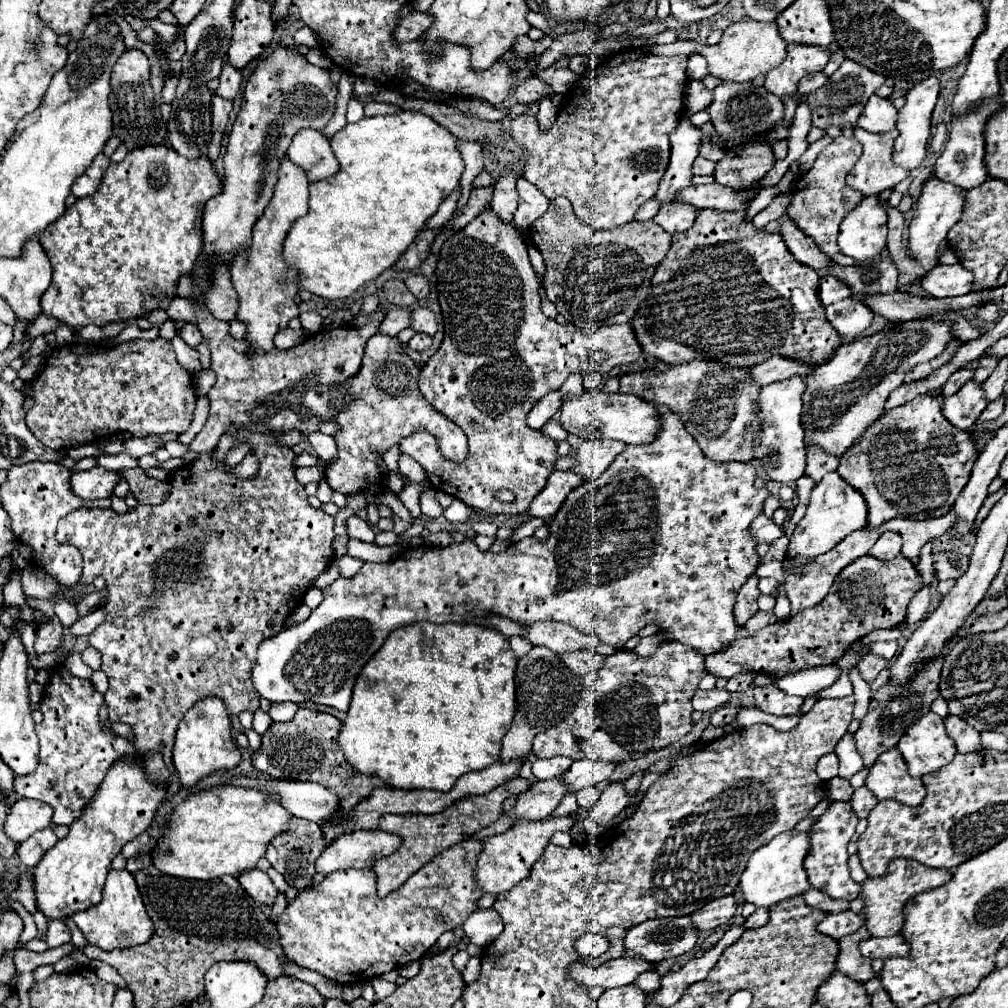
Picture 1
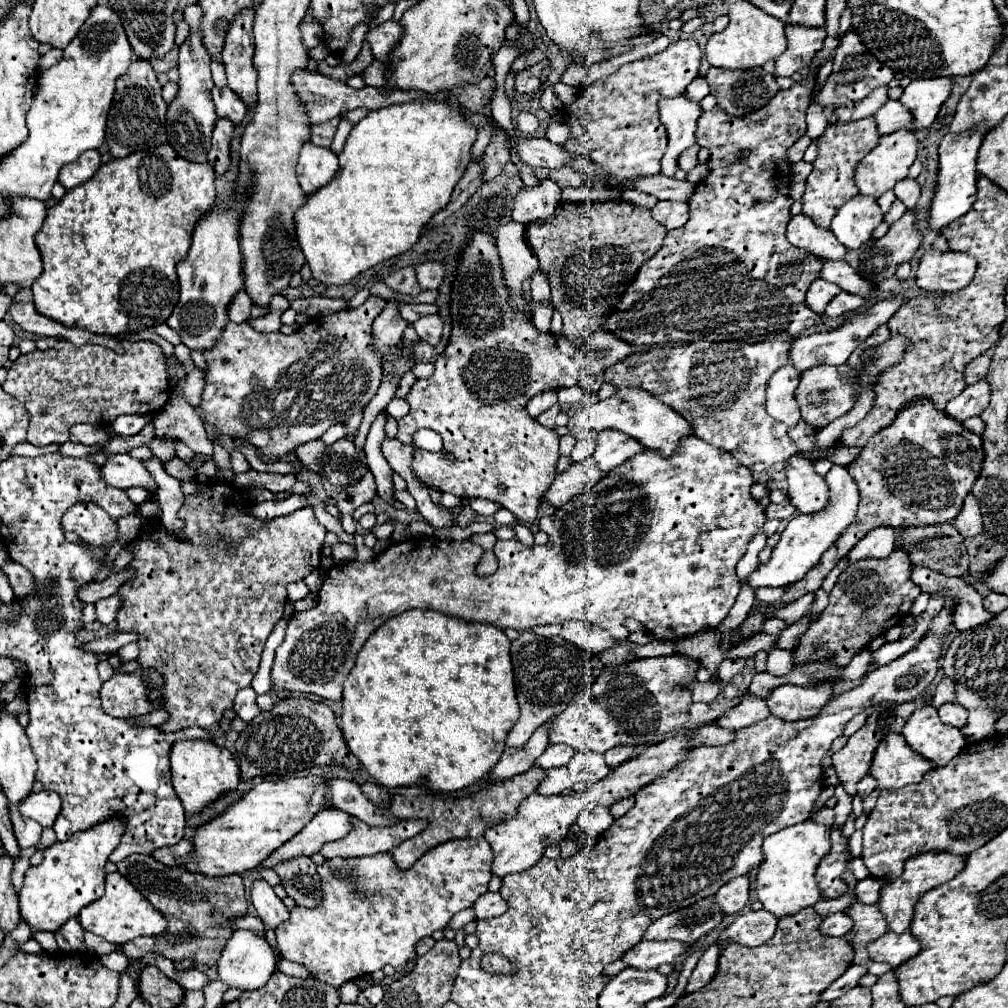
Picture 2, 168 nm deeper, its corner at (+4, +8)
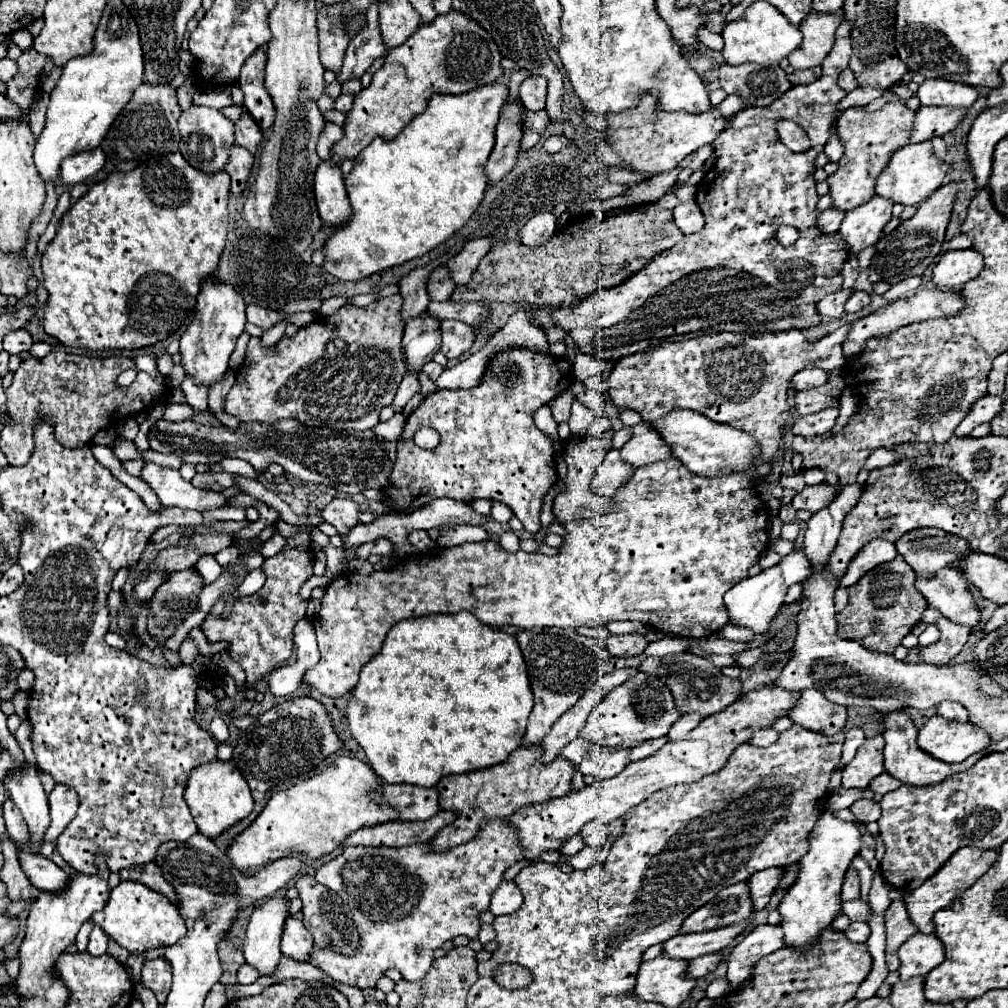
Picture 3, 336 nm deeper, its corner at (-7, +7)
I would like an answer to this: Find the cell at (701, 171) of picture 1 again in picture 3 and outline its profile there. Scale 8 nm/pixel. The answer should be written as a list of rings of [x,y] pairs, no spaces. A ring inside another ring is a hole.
[[[704,145],[704,147],[700,147],[700,149],[696,149],[694,153],[690,153],[682,163],[680,163],[680,167],[682,169],[692,169],[692,171],[696,171],[696,169],[700,169],[704,163],[706,163],[706,159],[712,155],[712,145]]]

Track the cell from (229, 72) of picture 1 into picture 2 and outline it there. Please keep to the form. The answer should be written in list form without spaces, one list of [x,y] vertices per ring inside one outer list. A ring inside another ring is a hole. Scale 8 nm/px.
[[[213,86],[211,88],[211,96],[213,96],[213,102],[215,102],[217,116],[229,118],[235,126],[243,122],[243,118],[247,114],[247,108],[229,86],[223,86],[223,88]]]

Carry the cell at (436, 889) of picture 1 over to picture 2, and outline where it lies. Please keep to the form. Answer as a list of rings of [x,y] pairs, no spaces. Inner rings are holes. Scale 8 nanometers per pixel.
[[[483,836],[443,842],[425,852],[409,870],[399,870],[389,852],[361,858],[325,860],[325,864],[317,868],[323,880],[323,904],[313,910],[291,910],[291,918],[275,930],[281,956],[289,962],[305,966],[309,974],[331,986],[341,986],[349,980],[369,976],[387,964],[393,966],[395,972],[407,974],[413,970],[411,964],[417,960],[415,944],[421,938],[431,936],[435,930],[443,930],[459,910],[473,906],[473,902],[487,892],[491,860],[493,852]]]

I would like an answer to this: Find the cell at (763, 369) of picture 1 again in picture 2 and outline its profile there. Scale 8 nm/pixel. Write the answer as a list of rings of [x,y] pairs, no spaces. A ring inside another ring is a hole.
[[[887,298],[881,302],[875,302],[871,308],[867,308],[865,312],[853,314],[849,316],[841,326],[837,328],[829,328],[829,330],[821,330],[821,332],[813,332],[809,336],[797,338],[791,346],[791,364],[797,370],[807,370],[811,366],[819,366],[819,364],[829,364],[829,366],[841,366],[847,362],[847,358],[851,356],[851,352],[863,342],[867,340],[881,324],[887,324],[889,318],[903,306],[907,304],[907,298]]]

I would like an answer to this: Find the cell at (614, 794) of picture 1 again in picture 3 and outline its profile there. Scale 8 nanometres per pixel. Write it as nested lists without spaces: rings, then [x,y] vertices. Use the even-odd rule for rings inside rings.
[[[588,821],[582,831],[580,831],[582,839],[586,841],[586,845],[590,847],[602,847],[606,837],[608,837],[608,825],[600,823],[600,821]]]

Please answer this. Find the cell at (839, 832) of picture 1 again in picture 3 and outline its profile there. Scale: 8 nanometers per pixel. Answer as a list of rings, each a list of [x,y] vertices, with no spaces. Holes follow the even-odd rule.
[[[850,867],[844,875],[844,885],[842,885],[842,901],[852,901],[860,897],[860,881],[858,873],[854,867]]]

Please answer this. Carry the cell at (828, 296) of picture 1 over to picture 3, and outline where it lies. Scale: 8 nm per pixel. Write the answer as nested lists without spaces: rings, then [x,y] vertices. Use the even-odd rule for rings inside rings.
[[[840,289],[830,295],[826,295],[822,301],[818,301],[818,313],[826,317],[840,317],[844,313],[844,303],[850,297],[852,289]]]

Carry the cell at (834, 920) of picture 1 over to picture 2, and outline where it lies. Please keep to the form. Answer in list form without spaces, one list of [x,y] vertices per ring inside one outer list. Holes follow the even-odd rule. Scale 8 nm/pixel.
[[[837,912],[837,914],[831,914],[831,916],[827,916],[827,918],[823,920],[821,932],[827,934],[827,936],[837,936],[837,938],[841,938],[841,936],[845,936],[845,934],[851,930],[851,926],[853,926],[853,920],[847,918],[847,914]]]

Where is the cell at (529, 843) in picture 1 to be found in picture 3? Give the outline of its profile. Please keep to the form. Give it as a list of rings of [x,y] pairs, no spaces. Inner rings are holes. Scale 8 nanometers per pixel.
[[[774,685],[758,687],[746,695],[742,695],[734,705],[726,707],[722,713],[714,713],[714,717],[704,717],[700,725],[692,730],[687,739],[680,741],[668,741],[660,751],[654,755],[628,763],[622,773],[618,773],[612,779],[602,779],[596,781],[594,785],[588,785],[580,791],[572,791],[564,797],[550,799],[540,805],[530,805],[518,809],[514,817],[510,817],[510,825],[518,833],[518,841],[524,851],[526,861],[536,861],[540,859],[542,853],[546,851],[558,851],[562,845],[576,835],[588,821],[600,819],[604,823],[610,823],[616,817],[626,815],[632,807],[654,795],[656,791],[662,791],[672,785],[682,785],[682,783],[694,783],[702,779],[704,775],[710,775],[718,771],[734,751],[734,747],[746,743],[752,735],[754,729],[770,727],[776,717],[786,715],[792,707],[794,701],[798,699],[798,691],[790,693],[784,689],[778,689]]]

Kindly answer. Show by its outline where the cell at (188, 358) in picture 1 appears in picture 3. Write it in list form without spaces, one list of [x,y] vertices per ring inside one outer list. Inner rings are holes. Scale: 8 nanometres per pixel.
[[[224,457],[222,461],[220,461],[220,465],[222,465],[222,469],[226,471],[226,473],[234,473],[234,475],[244,475],[244,477],[258,477],[256,475],[256,471],[254,471],[254,467],[250,467],[250,463],[246,463],[246,461],[238,461],[238,459],[228,459],[228,457]]]

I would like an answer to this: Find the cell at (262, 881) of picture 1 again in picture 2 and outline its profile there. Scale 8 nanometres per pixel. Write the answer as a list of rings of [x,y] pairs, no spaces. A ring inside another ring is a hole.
[[[255,880],[253,882],[251,902],[253,902],[259,918],[263,920],[265,930],[273,930],[279,924],[287,922],[289,910],[285,908],[283,900],[277,898],[277,894],[273,892],[273,888],[265,880]]]

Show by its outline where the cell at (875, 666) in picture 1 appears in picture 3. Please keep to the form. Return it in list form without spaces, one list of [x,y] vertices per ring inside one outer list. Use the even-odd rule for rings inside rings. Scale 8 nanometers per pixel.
[[[946,617],[938,619],[940,627],[940,639],[928,647],[918,647],[918,659],[920,663],[930,663],[930,665],[946,665],[950,663],[966,645],[970,637],[970,629],[966,629],[960,623],[954,623]]]

